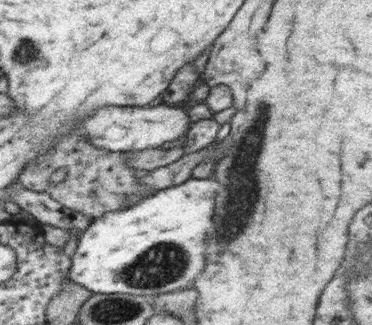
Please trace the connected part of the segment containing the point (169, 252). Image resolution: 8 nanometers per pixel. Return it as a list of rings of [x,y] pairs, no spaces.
[[[211,176],[191,178],[154,192],[131,207],[93,219],[79,233],[70,278],[93,294],[129,294],[150,298],[192,287],[205,267],[205,239],[215,215],[221,184]]]

